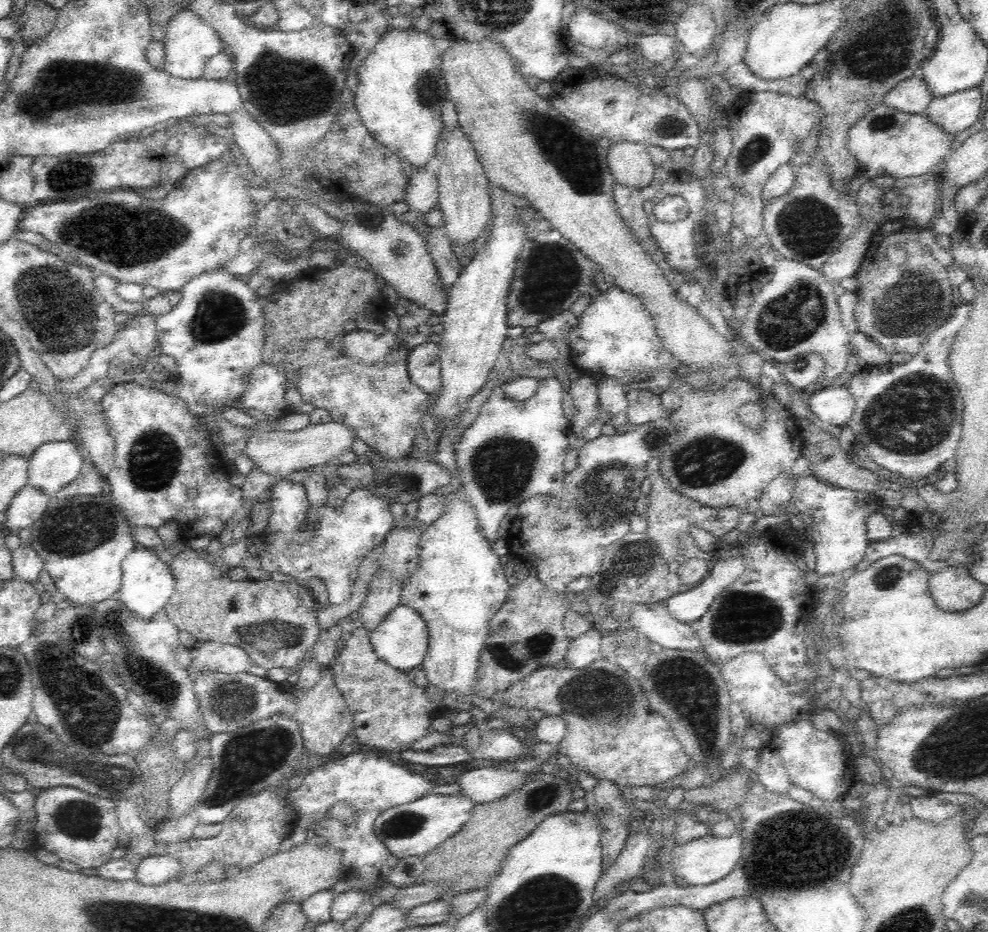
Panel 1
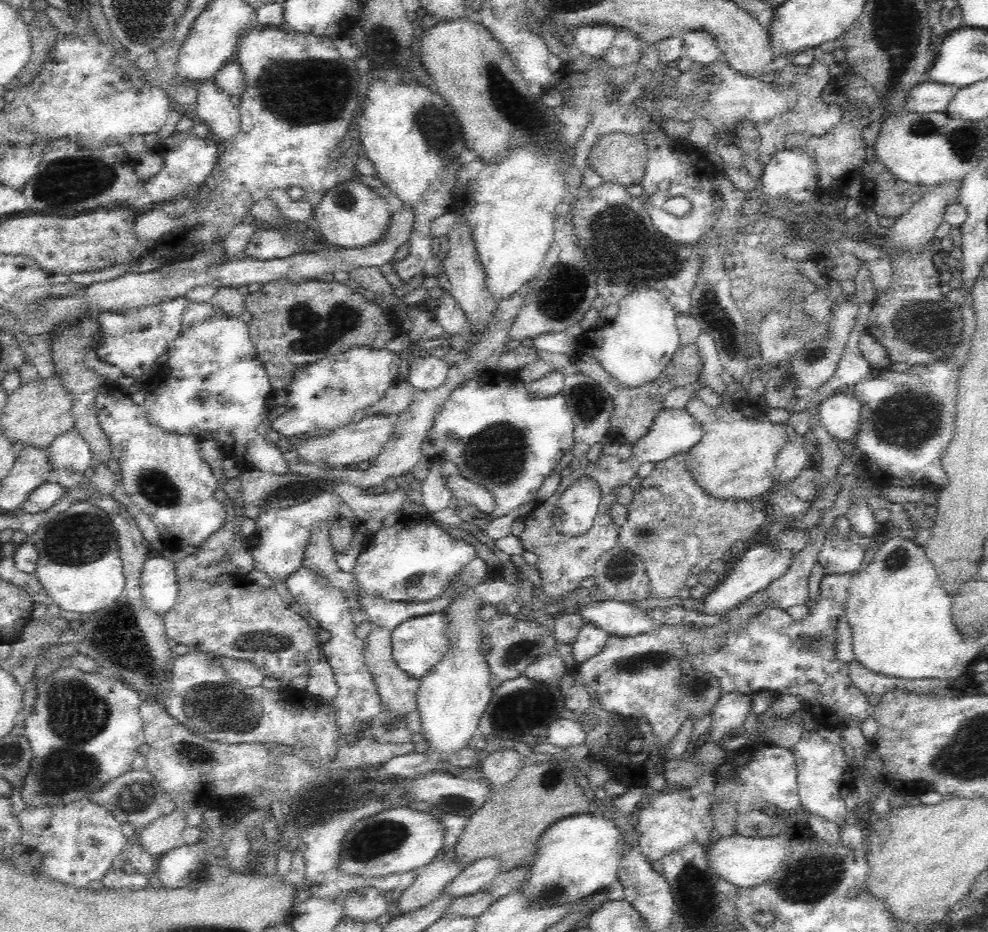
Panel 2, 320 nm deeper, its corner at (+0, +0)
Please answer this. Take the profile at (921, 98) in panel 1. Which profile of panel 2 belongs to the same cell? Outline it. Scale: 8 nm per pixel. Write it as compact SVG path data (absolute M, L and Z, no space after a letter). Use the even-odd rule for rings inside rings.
M926 81L916 84L914 88L908 92L904 111L912 111L915 113L925 112L942 112L944 113L948 104L954 97L956 88L950 85L941 85L934 81Z

